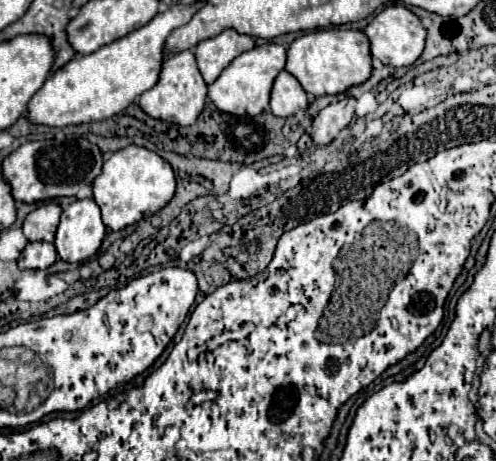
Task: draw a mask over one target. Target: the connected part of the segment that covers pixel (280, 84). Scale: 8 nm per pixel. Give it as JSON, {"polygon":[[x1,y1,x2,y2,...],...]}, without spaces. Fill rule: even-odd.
{"polygon":[[281,71,271,89,271,113,277,117,289,117,299,111,305,111,307,105,307,93,299,85,299,81,291,73]]}

